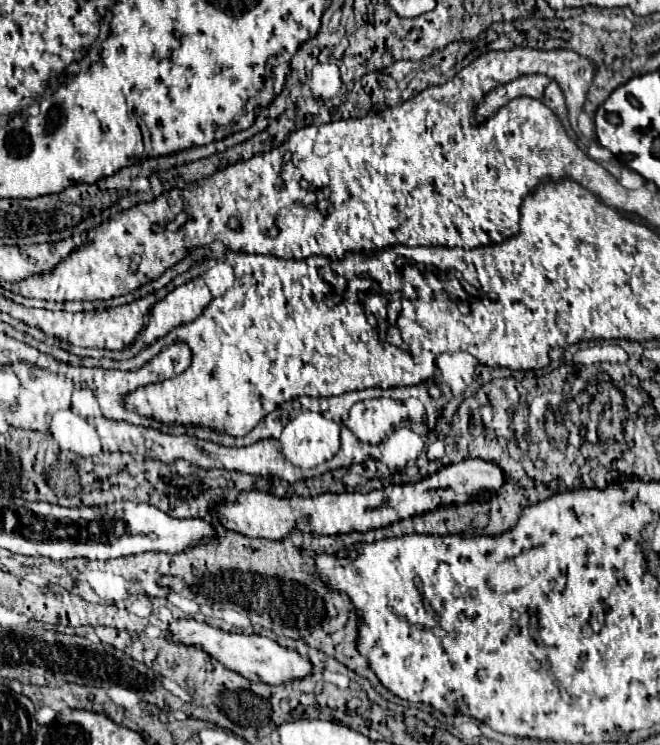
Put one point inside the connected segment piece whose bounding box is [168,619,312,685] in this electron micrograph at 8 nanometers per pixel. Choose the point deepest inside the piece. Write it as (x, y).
(258, 658)

